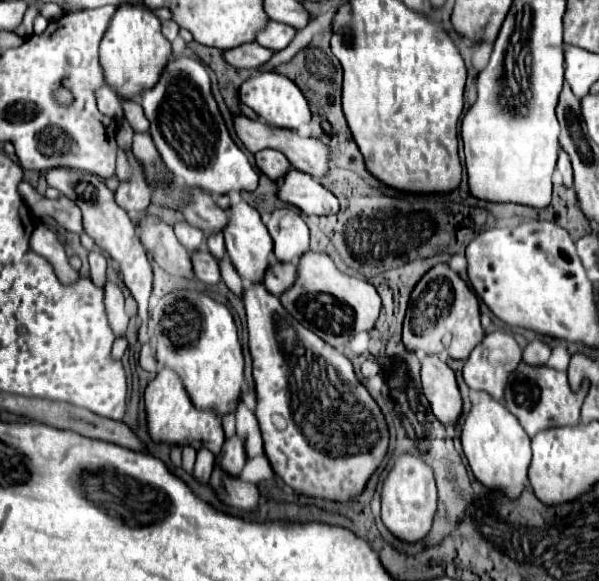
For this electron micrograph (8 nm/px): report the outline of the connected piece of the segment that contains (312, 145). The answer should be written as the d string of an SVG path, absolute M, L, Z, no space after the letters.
M234 115L234 131L236 131L238 139L244 143L244 147L250 153L256 153L256 151L262 151L262 149L276 149L276 151L286 155L286 159L290 161L290 165L294 169L308 173L314 179L320 179L322 173L326 175L326 169L328 169L328 147L322 141L318 141L318 139L300 137L296 131L270 127L270 125L262 123L262 121L252 121L252 119L244 117L244 115Z

